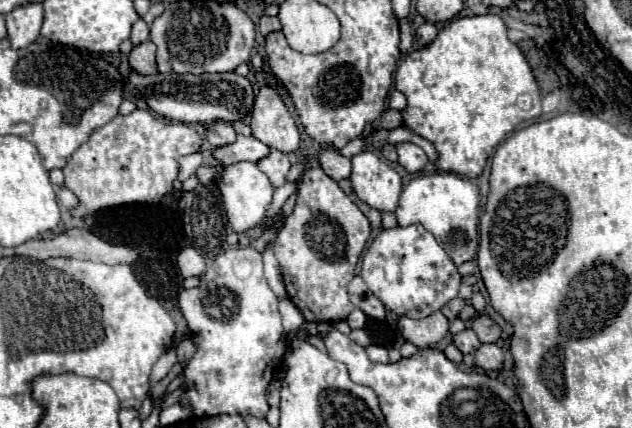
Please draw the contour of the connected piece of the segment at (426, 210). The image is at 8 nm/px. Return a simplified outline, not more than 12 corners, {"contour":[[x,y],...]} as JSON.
{"contour":[[413,178],[399,226],[425,226],[457,266],[475,258],[479,188]]}

